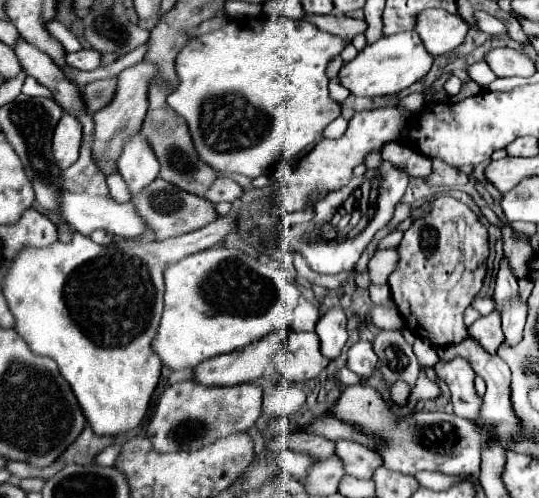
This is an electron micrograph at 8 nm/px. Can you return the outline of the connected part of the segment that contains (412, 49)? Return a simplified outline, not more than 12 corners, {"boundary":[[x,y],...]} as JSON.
{"boundary":[[415,31],[377,39],[343,63],[357,97],[395,95],[431,69]]}

